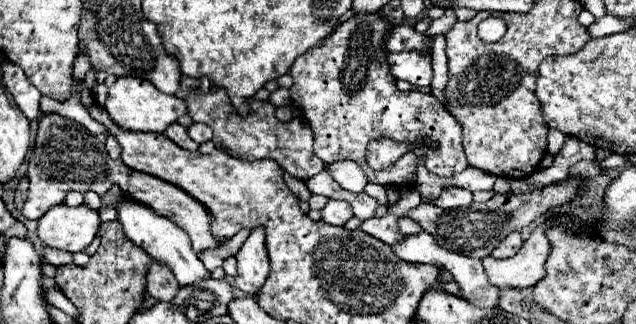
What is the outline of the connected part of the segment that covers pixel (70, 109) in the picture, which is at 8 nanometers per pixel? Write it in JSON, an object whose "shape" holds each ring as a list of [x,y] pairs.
{"shape":[[[74,90],[72,96],[66,100],[66,102],[54,102],[52,98],[46,98],[42,96],[42,102],[40,102],[40,110],[44,114],[48,112],[56,112],[56,114],[62,114],[74,122],[78,122],[82,128],[86,128],[90,134],[106,134],[106,128],[100,124],[100,122],[94,122],[94,118],[90,116],[90,112],[86,112],[88,108],[82,104],[82,96],[78,96],[80,92]]]}

